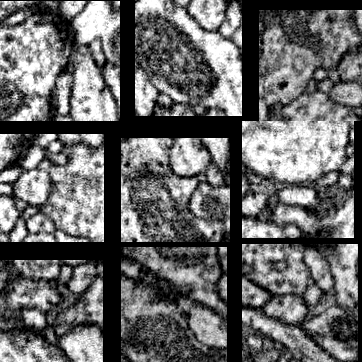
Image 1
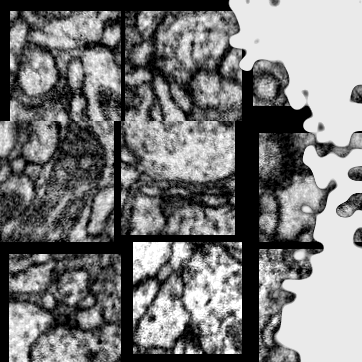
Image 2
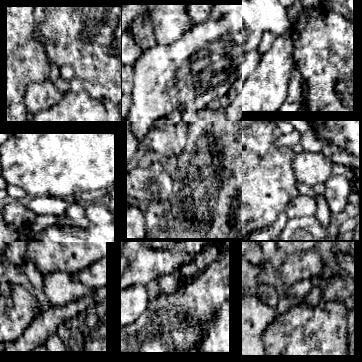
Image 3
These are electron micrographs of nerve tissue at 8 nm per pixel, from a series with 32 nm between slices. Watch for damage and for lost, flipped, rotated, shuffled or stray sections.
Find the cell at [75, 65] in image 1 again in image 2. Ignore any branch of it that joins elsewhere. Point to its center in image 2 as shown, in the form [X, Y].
[166, 322]

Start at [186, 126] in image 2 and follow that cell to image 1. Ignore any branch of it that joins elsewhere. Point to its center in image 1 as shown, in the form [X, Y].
[285, 133]

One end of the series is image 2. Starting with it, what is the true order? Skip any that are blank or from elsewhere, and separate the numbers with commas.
2, 3, 1

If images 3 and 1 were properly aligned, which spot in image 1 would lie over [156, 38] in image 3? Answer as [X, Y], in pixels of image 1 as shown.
[220, 23]

